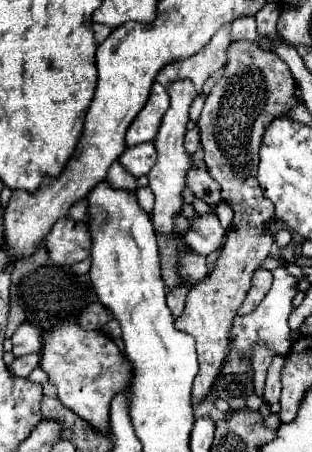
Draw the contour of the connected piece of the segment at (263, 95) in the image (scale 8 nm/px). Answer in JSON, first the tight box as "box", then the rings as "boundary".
{"box":[174,43,296,405],"boundary":[[[232,43],[228,47],[228,63],[224,69],[224,77],[214,85],[204,103],[198,127],[208,173],[220,183],[222,201],[234,209],[234,219],[226,245],[222,247],[212,271],[190,289],[186,309],[174,321],[178,331],[190,333],[196,339],[200,373],[194,379],[192,405],[204,401],[204,397],[210,393],[226,355],[230,353],[228,341],[232,319],[250,289],[252,273],[264,263],[274,243],[272,235],[264,233],[264,227],[272,225],[276,219],[274,205],[262,195],[256,179],[258,149],[266,125],[274,117],[286,115],[296,99],[296,81],[286,63],[282,63],[282,59],[278,59],[278,55],[272,51],[260,49],[258,43]]]}

